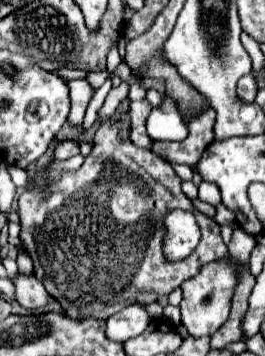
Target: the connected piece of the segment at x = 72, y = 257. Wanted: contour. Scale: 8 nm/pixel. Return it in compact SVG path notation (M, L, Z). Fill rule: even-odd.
M127 114L119 116L119 120L117 120L115 124L109 124L109 122L103 124L103 126L97 130L97 134L95 134L93 152L85 158L85 162L83 162L83 166L81 166L79 170L63 174L63 178L61 178L55 186L51 186L49 190L43 190L43 184L45 184L45 182L43 182L43 176L45 176L45 170L39 170L37 180L35 180L35 186L29 188L29 190L25 190L25 192L19 196L19 218L21 218L21 236L19 236L19 238L23 240L21 246L27 248L29 256L33 258L33 264L35 264L33 274L45 284L45 290L61 304L63 312L65 312L67 316L71 316L71 318L87 318L87 316L93 316L95 312L105 310L107 306L133 302L141 292L155 292L157 296L167 296L167 294L171 294L175 288L179 288L181 282L185 282L185 280L189 280L191 276L195 276L197 270L199 270L203 264L227 256L225 244L223 244L221 234L219 234L219 224L217 224L215 220L207 218L205 214L201 214L201 212L193 206L193 202L181 192L181 180L179 180L179 176L173 172L173 168L171 168L169 162L165 162L161 156L157 156L157 154L153 154L153 152L149 152L149 150L145 150L145 148L133 146L133 144L127 140L127 138L129 138L129 126L131 126L131 124L129 124L129 116L127 116ZM169 208L185 208L185 210L193 212L193 216L195 216L195 220L197 220L197 224L199 224L199 228L201 228L201 234L203 234L203 236L201 236L201 244L199 244L185 260L179 260L179 262L175 262L175 264L173 264L171 260L165 260L165 254L163 254L163 248L161 248L161 242L165 240L165 228L161 228L161 220L165 220L165 212L169 212Z

